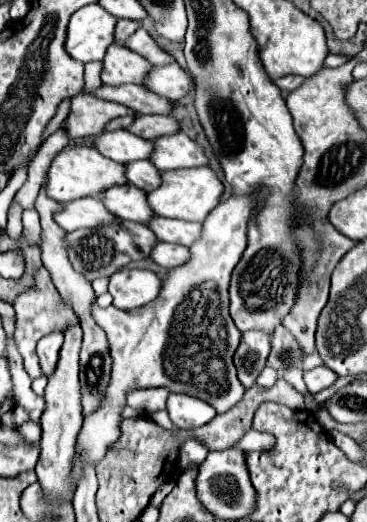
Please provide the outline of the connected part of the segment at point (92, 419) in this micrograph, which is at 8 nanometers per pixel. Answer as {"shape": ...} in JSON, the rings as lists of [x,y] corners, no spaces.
{"shape":[[[230,197],[212,209],[202,223],[200,239],[190,247],[190,259],[168,271],[160,295],[152,303],[130,311],[114,307],[101,309],[93,303],[92,316],[108,335],[114,365],[112,381],[100,411],[84,419],[78,435],[76,455],[72,459],[74,483],[80,477],[76,457],[82,453],[84,461],[96,465],[106,449],[120,437],[120,411],[126,403],[126,391],[136,387],[168,387],[174,393],[204,399],[218,413],[232,409],[242,399],[244,387],[238,381],[232,363],[242,333],[228,313],[228,283],[232,269],[246,249],[246,223],[250,213],[252,203],[236,197]]]}

